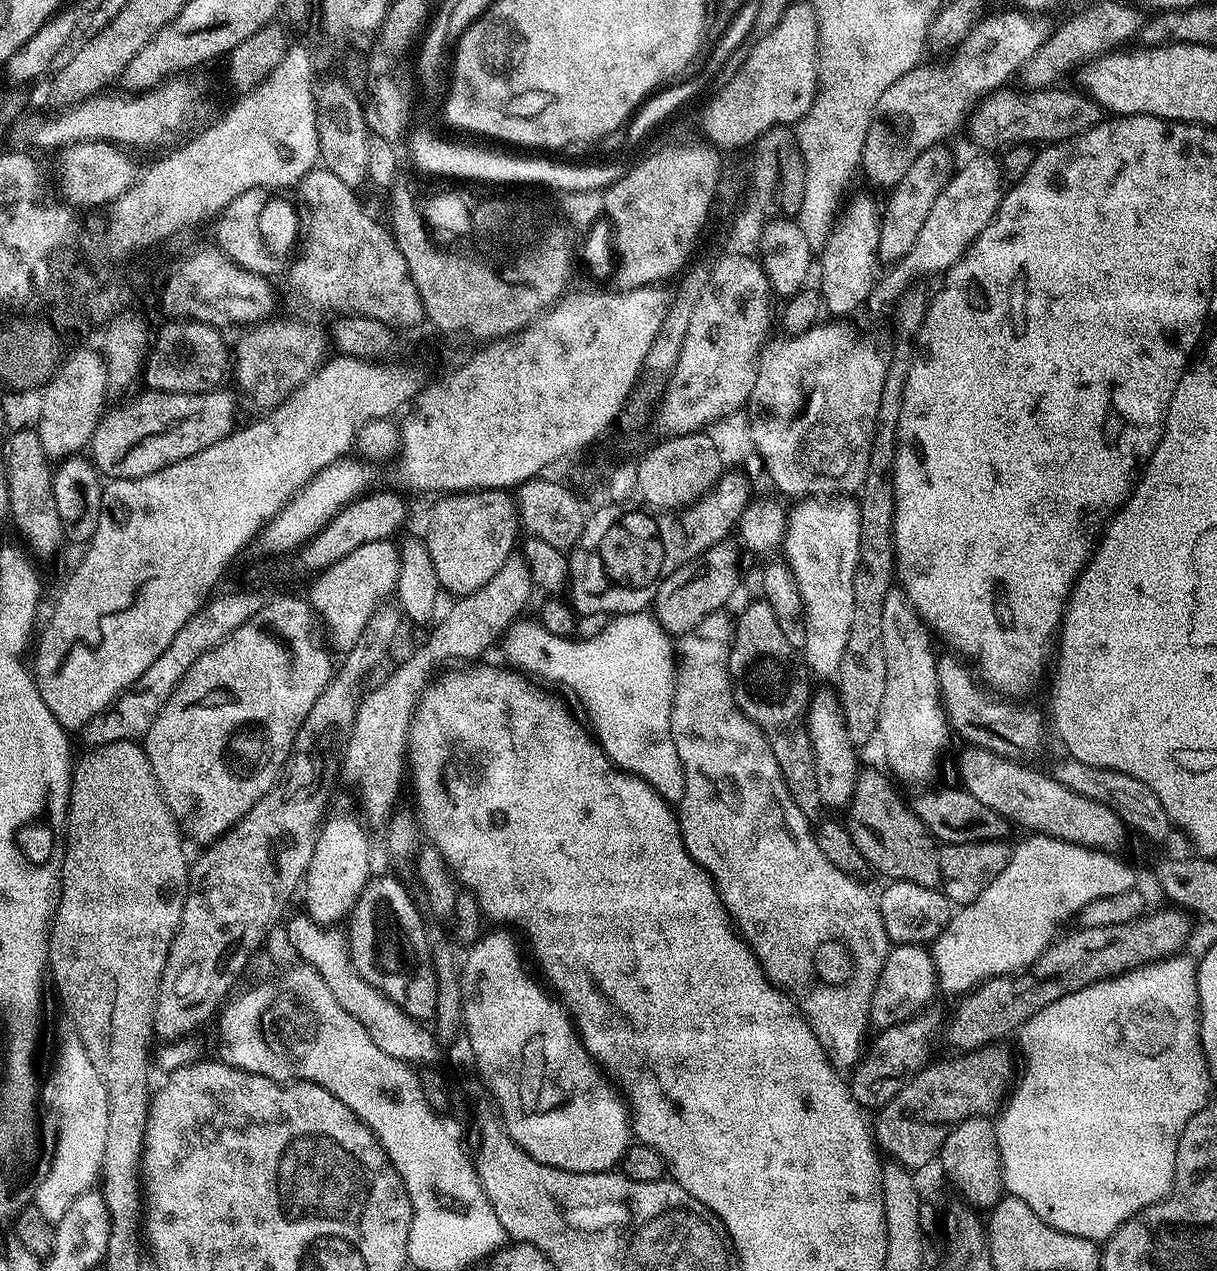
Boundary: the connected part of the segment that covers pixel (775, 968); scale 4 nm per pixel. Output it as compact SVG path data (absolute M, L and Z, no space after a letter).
M713 614L708 616L698 629L698 634L685 634L679 637L678 652L679 660L676 670L676 694L672 703L672 737L678 746L678 756L684 767L684 796L678 802L678 819L680 821L680 837L684 839L686 850L694 862L698 862L707 870L716 886L716 893L720 901L724 903L725 910L738 929L739 935L745 944L752 949L756 955L756 961L760 964L764 976L771 982L774 988L792 997L795 1005L807 1020L808 1025L814 1030L818 1042L823 1046L828 1061L837 1070L848 1070L860 1059L866 1048L864 1035L870 1029L872 1019L872 999L875 996L876 987L882 974L882 966L886 962L890 951L890 941L886 934L886 926L882 922L880 906L875 895L872 896L856 881L857 877L850 872L843 872L838 866L830 862L826 854L822 854L816 841L816 833L810 823L810 817L790 798L790 790L782 778L782 770L778 770L778 762L774 759L774 750L770 750L770 742L742 714L742 710L732 699L732 680L728 677L728 659L730 658L730 643L734 624L731 619L727 620L724 614Z

